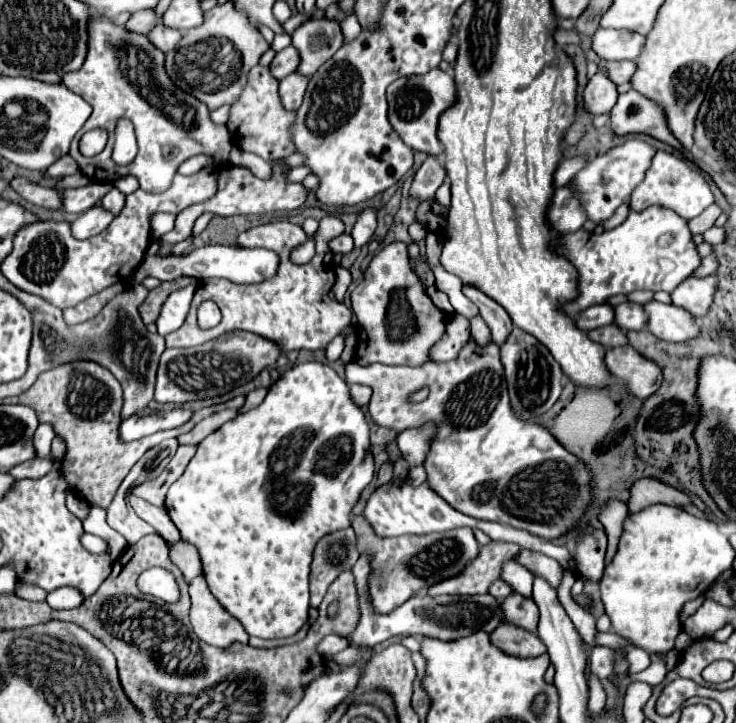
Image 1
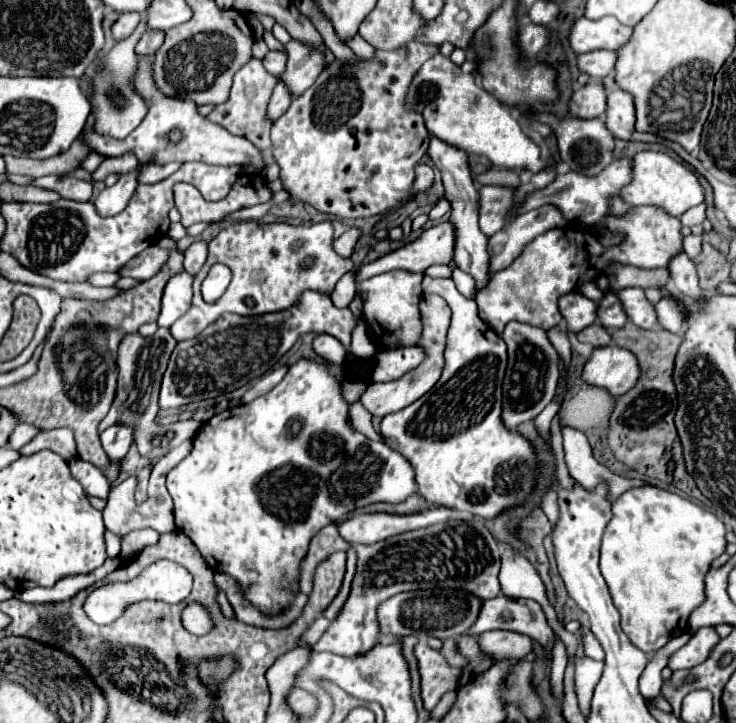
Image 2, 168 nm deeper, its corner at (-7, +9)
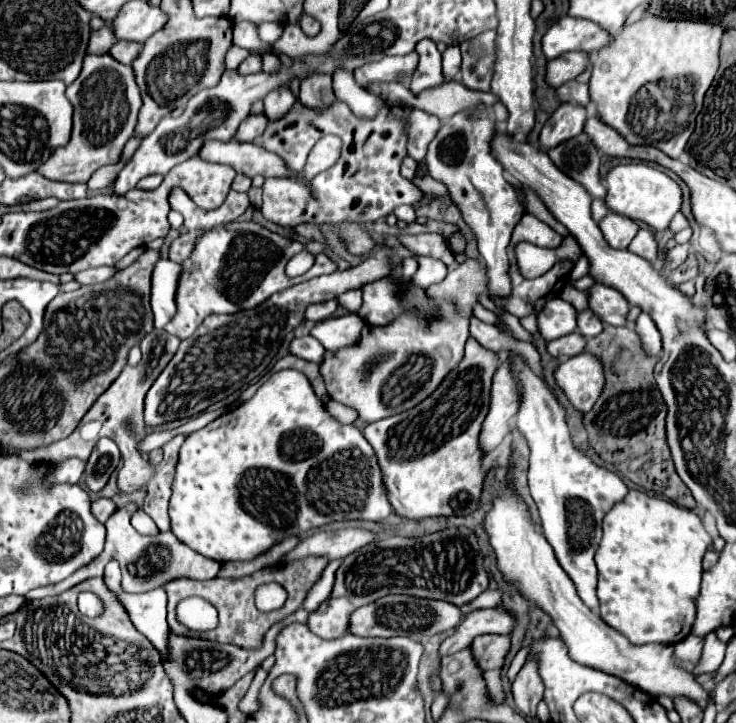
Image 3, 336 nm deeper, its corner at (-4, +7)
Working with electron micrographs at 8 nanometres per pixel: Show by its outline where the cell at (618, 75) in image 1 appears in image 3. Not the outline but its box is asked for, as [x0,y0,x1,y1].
[545,51,589,87]

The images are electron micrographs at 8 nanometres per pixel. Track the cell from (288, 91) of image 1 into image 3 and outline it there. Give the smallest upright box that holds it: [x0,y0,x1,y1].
[235,113,267,143]

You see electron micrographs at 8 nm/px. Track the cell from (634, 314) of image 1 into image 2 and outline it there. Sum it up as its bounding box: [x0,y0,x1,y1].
[598,293,628,329]

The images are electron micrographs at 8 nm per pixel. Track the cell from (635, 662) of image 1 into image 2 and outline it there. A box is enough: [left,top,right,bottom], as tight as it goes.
[667,627,720,671]

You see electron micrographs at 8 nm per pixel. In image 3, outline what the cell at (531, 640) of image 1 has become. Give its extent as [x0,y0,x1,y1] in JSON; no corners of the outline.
[471,635,509,671]

